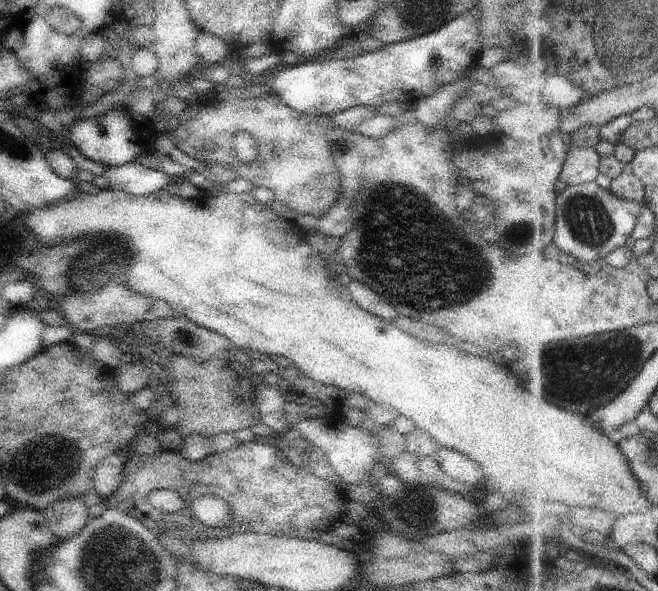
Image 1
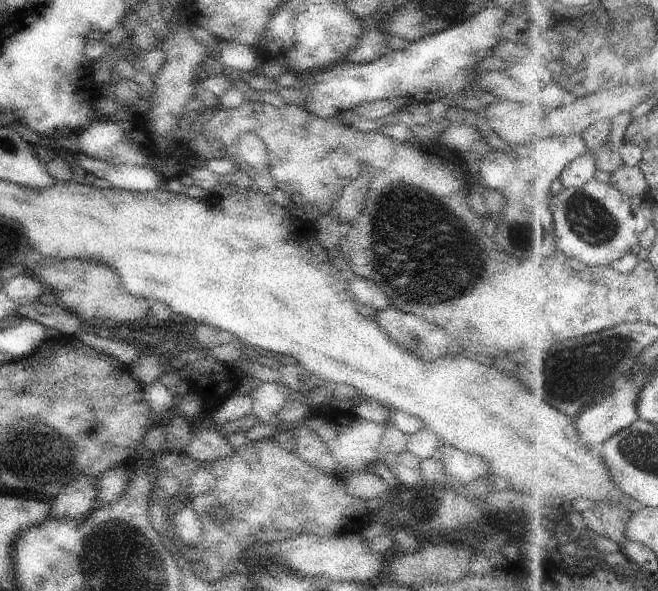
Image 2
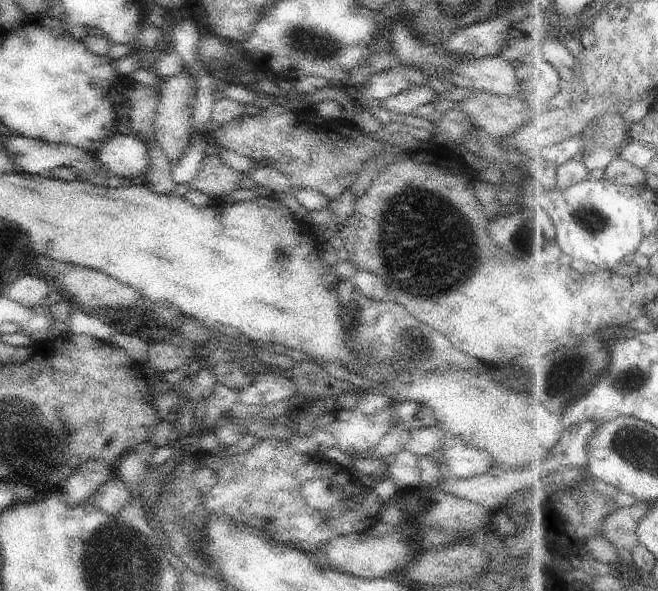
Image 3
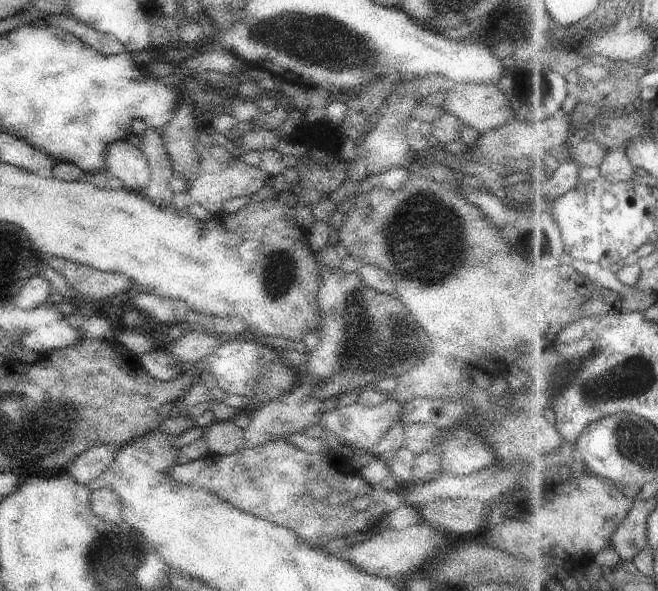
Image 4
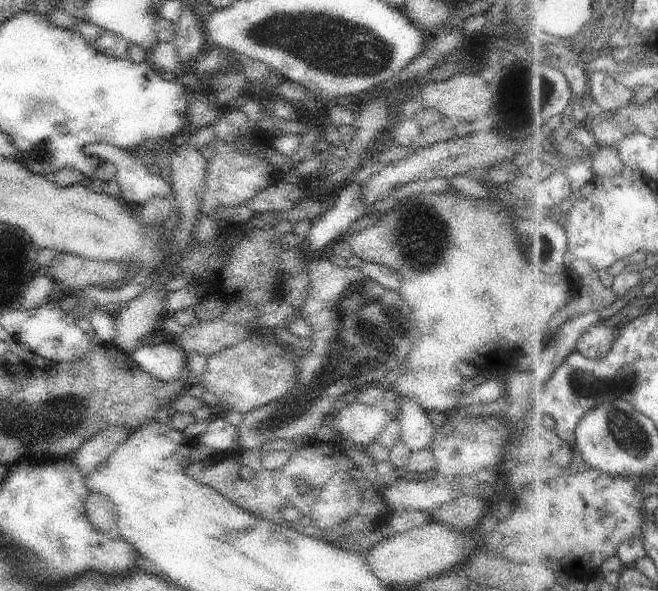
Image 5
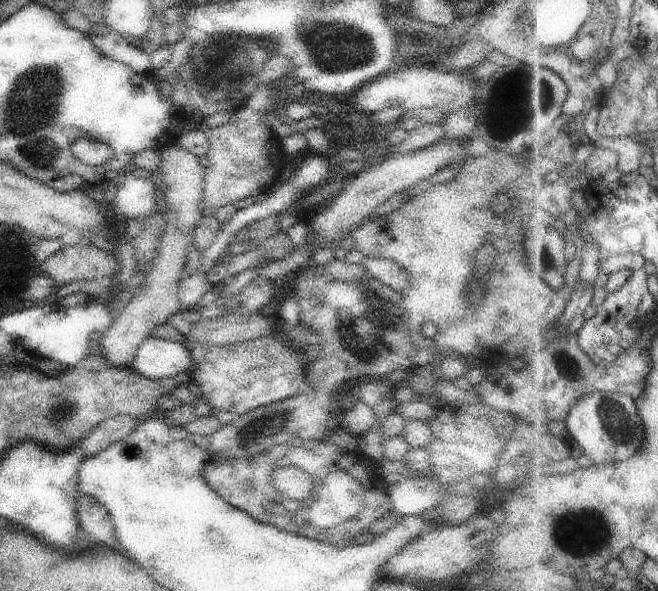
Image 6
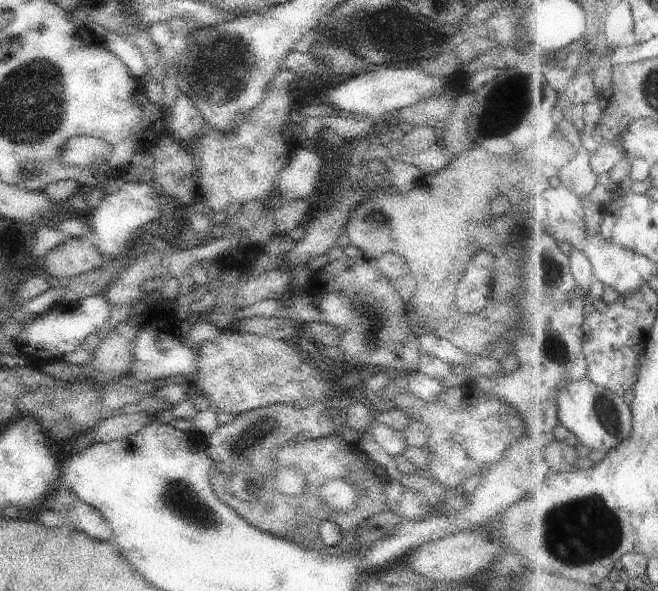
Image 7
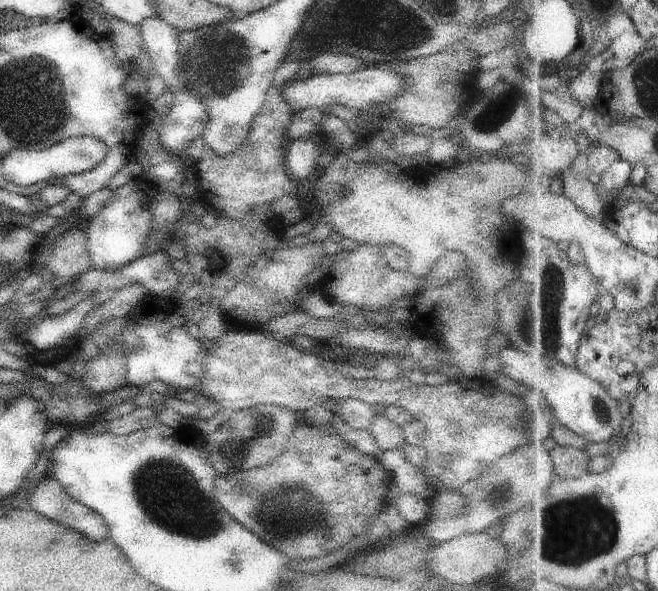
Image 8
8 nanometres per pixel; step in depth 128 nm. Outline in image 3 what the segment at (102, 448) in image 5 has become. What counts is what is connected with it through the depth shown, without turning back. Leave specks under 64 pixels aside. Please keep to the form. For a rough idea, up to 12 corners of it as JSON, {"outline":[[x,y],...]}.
{"outline":[[103,460],[79,464],[59,488],[65,504],[85,502],[112,474]]}

